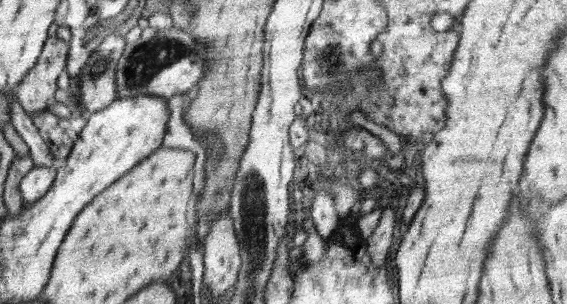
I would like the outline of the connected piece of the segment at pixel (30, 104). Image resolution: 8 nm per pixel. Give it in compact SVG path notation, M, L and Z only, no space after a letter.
M49 36L44 42L36 64L17 84L17 101L28 116L49 111L49 105L55 102L58 76L67 66L69 45L65 40Z

